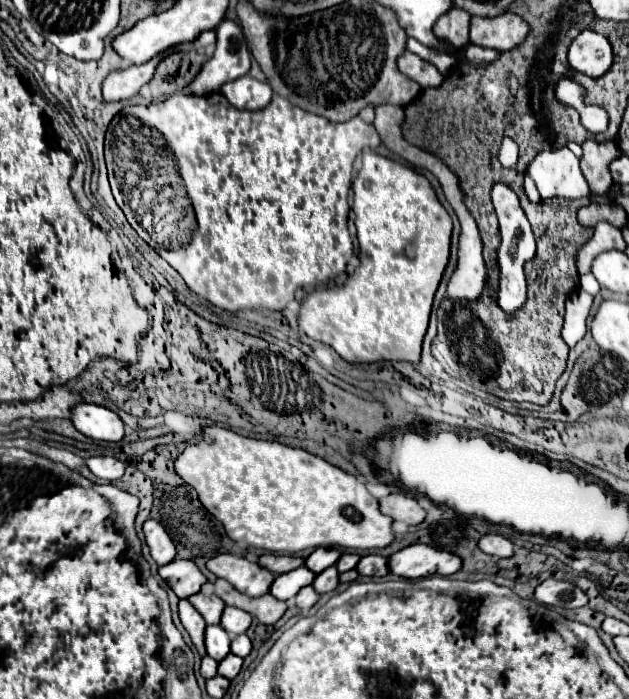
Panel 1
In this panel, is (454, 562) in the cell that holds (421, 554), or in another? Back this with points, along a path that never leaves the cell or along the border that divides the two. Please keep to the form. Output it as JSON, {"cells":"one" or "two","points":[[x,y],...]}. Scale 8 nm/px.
{"cells":"one","points":[[442,561],[451,565]]}

